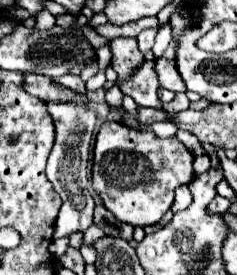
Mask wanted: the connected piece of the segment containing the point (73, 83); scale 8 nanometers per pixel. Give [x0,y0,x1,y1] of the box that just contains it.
[52,74,86,96]

